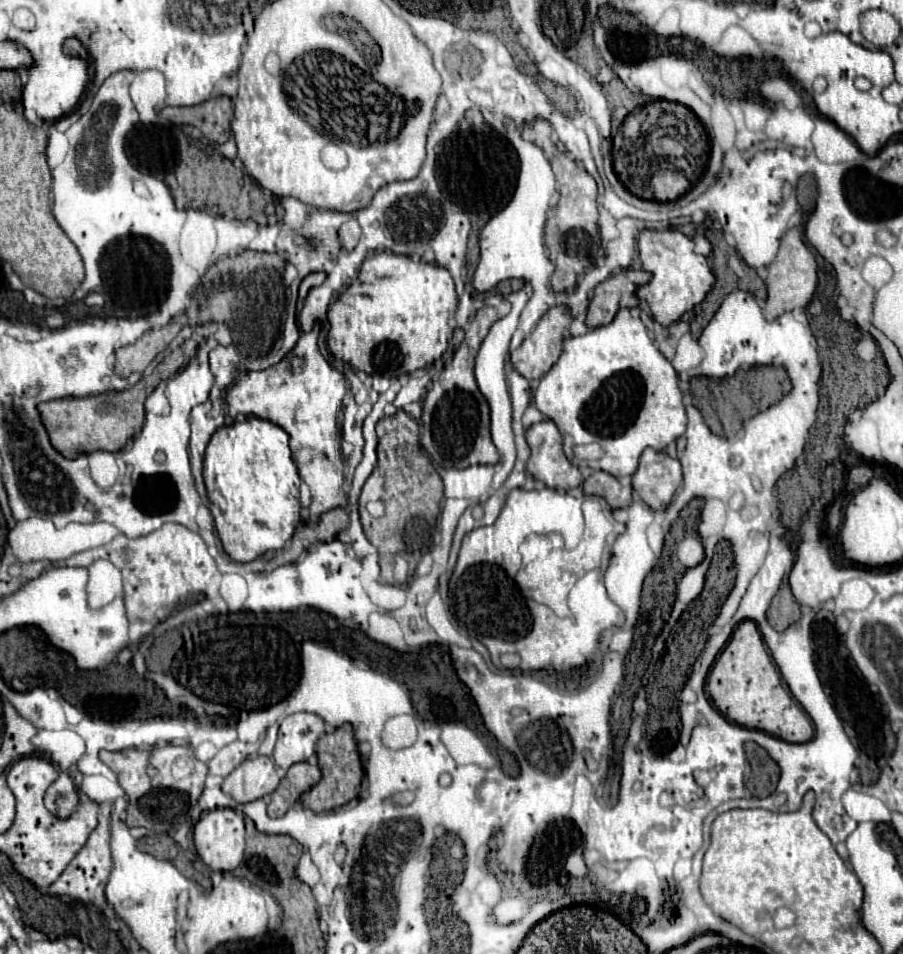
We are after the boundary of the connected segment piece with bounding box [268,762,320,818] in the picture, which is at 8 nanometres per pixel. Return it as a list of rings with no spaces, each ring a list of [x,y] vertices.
[[[298,762],[288,768],[288,774],[282,778],[280,786],[272,792],[272,800],[268,804],[268,816],[278,818],[288,812],[288,808],[302,796],[302,792],[310,790],[320,780],[320,768],[310,762]]]

